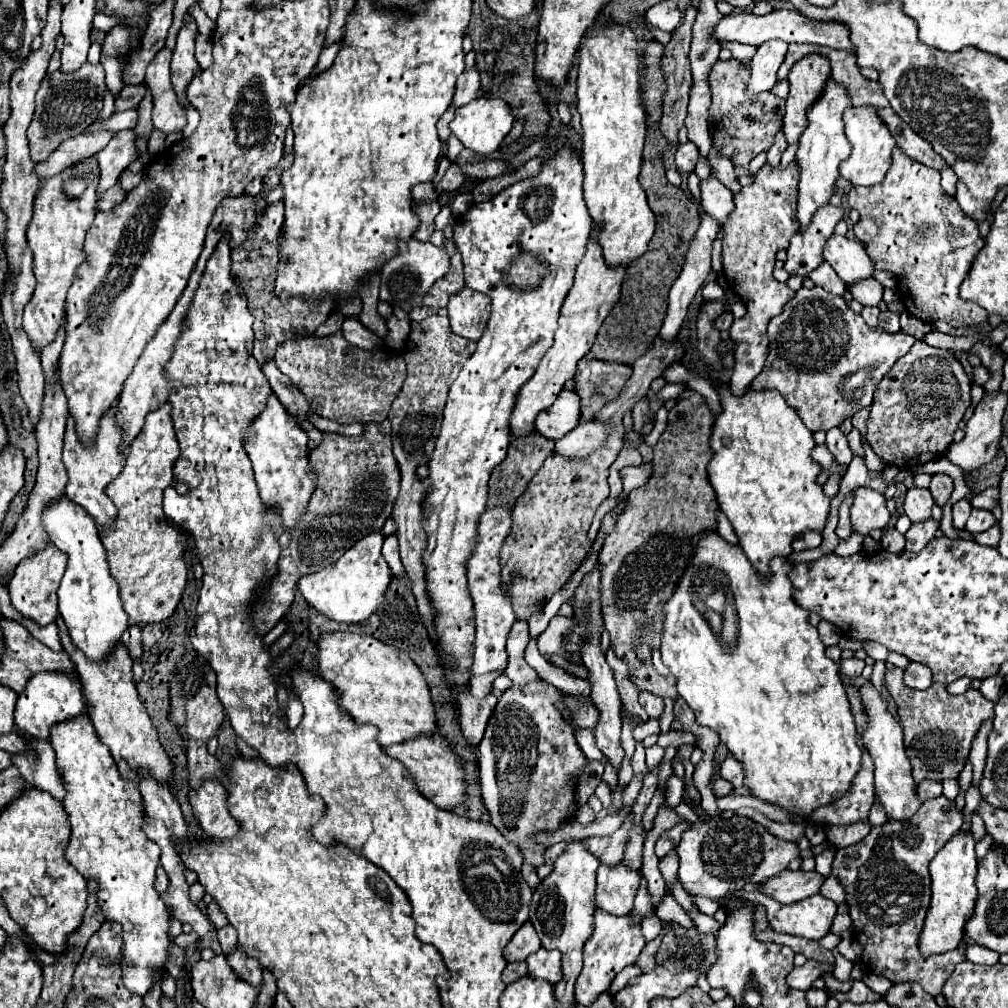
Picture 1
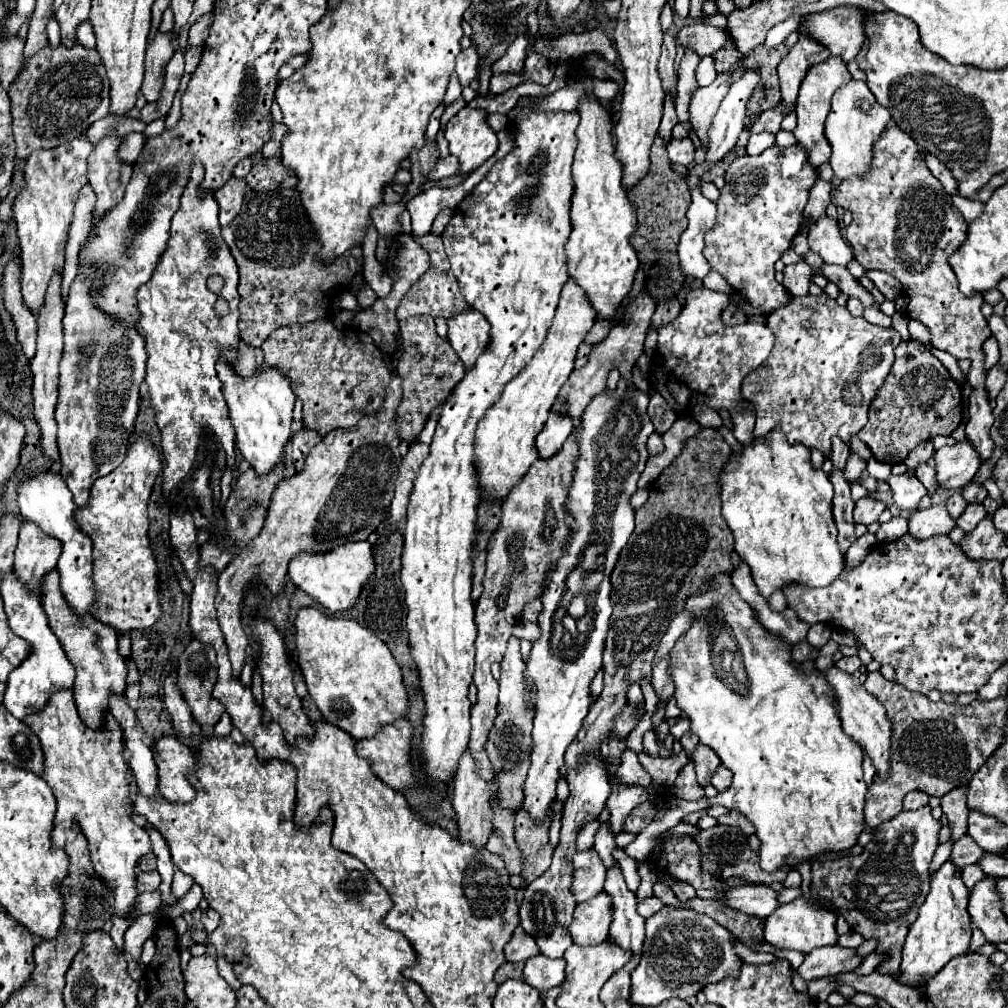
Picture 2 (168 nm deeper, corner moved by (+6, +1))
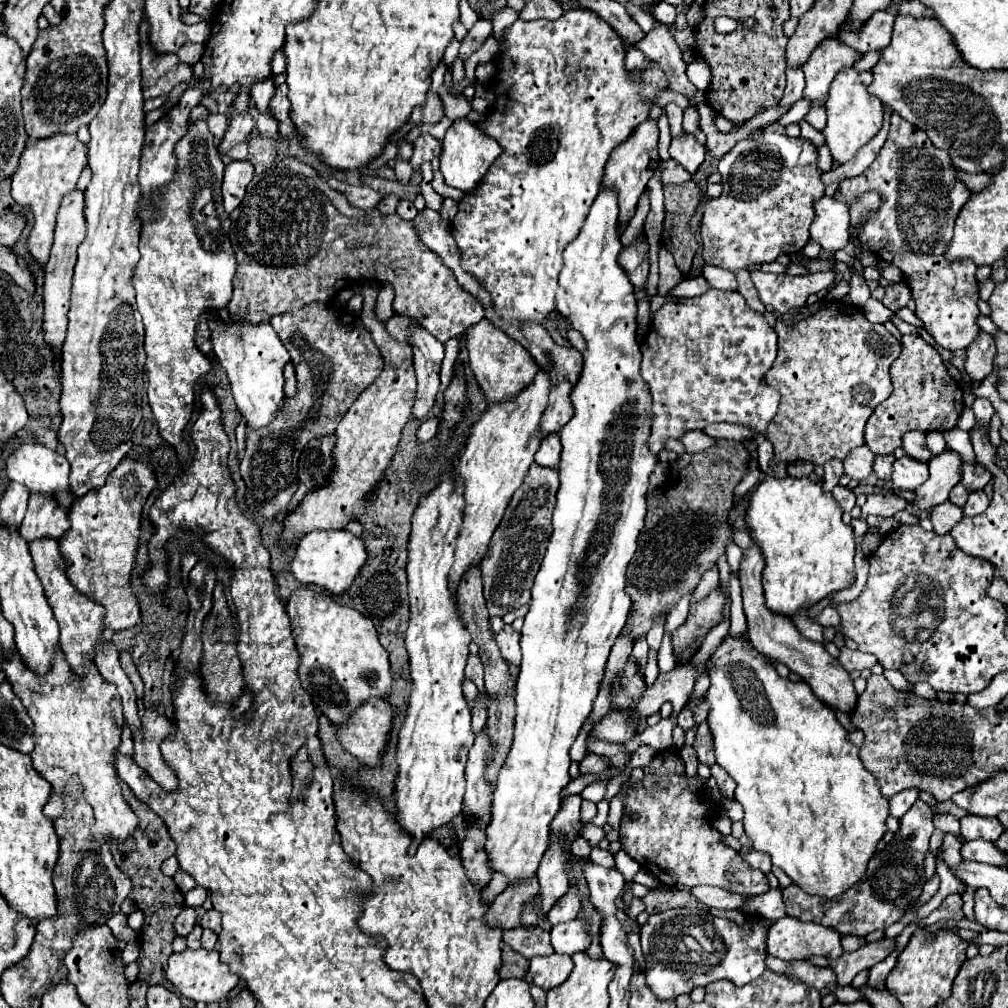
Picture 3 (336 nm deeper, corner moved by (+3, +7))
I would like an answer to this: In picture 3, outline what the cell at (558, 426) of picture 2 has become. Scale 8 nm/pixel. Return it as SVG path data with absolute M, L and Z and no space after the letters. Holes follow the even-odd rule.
M552 433L542 441L542 445L536 453L536 463L542 467L556 467L560 463L560 453L562 453L560 435Z

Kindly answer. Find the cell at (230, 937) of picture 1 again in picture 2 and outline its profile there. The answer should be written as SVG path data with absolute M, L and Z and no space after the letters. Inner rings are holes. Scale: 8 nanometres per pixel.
M219 957L219 959L217 959L217 963L219 963L219 973L227 979L227 983L229 983L235 991L239 991L239 989L241 989L241 982L237 977L235 977L231 963L229 963L229 961L225 961L223 957Z

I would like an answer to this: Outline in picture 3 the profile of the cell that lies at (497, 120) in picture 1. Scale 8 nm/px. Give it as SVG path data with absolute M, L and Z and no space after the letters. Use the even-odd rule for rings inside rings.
M466 117L456 119L444 137L444 151L440 157L440 171L444 175L446 185L462 189L464 193L474 191L476 183L486 175L488 167L500 155L500 151L502 151L500 143L488 137L480 127L476 127L476 123L468 121Z

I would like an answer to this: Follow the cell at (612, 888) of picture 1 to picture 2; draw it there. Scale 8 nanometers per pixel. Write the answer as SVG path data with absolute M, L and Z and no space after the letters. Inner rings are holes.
M601 891L591 901L579 903L573 921L569 925L569 935L575 945L599 945L609 935L609 925L613 921L613 911L609 907L609 893Z

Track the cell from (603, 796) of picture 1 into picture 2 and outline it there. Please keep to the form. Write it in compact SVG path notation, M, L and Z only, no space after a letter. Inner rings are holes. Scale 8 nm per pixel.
M597 820L583 825L577 837L577 852L585 851L594 845L595 833L600 826L601 823Z

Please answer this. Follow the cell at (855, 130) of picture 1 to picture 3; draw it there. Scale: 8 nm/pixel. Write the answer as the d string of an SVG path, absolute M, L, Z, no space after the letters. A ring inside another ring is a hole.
M844 69L836 75L830 87L830 97L826 101L826 113L828 113L828 123L822 131L826 145L830 147L832 157L838 163L850 161L880 129L882 129L882 119L884 119L884 105L868 93L868 85L872 83L872 73L864 71L858 73L854 69Z

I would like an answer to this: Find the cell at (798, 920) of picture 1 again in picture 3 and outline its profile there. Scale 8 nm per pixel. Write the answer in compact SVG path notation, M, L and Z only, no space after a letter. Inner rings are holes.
M790 915L778 919L772 923L768 931L768 953L776 955L778 959L784 961L794 961L794 959L806 959L810 955L824 955L824 957L840 957L842 947L840 947L840 935L832 927L816 925L816 923L804 923L800 919L794 919Z

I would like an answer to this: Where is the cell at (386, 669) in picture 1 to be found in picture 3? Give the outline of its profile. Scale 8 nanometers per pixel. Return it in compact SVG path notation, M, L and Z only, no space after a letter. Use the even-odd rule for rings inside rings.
M300 587L296 589L286 611L292 635L300 651L300 681L312 701L334 723L342 725L370 697L384 697L392 689L392 671L388 651L380 645L376 627L356 609L334 603L326 593Z

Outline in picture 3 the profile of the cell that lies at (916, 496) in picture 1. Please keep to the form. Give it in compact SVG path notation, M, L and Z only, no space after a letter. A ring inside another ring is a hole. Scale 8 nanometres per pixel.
M902 457L894 461L894 471L892 471L892 483L896 489L902 491L914 491L928 479L928 465L926 463L916 463L912 457Z

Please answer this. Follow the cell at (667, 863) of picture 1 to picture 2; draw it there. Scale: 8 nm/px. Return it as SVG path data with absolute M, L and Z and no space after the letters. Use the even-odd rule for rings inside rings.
M665 905L645 921L645 943L639 967L631 973L631 1003L659 1005L665 999L687 999L697 995L705 985L725 977L737 977L743 959L735 951L737 937L707 915L691 909Z

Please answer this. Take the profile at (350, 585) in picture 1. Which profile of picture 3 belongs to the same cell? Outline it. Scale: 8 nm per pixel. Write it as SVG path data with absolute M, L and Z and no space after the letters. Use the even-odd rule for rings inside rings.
M312 531L300 539L296 547L296 555L292 559L292 573L300 583L306 585L318 585L330 591L332 595L342 595L348 591L348 587L354 583L356 575L364 567L368 559L364 541L350 531Z

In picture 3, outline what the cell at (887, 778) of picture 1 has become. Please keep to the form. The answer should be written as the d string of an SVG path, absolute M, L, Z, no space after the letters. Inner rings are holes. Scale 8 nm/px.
M752 545L744 553L742 565L740 565L740 585L742 585L744 613L746 613L746 619L748 619L750 643L754 645L756 651L764 653L768 659L786 663L790 667L790 671L798 673L812 687L814 695L818 699L822 699L826 705L830 705L834 709L840 709L844 713L852 713L856 709L858 695L856 695L854 681L850 679L848 671L844 671L840 667L838 659L834 659L824 649L822 643L814 643L810 639L804 639L788 617L784 617L780 613L772 613L766 607L764 591L762 591L762 569L764 569L764 561L760 559L760 551L756 551L756 545Z

